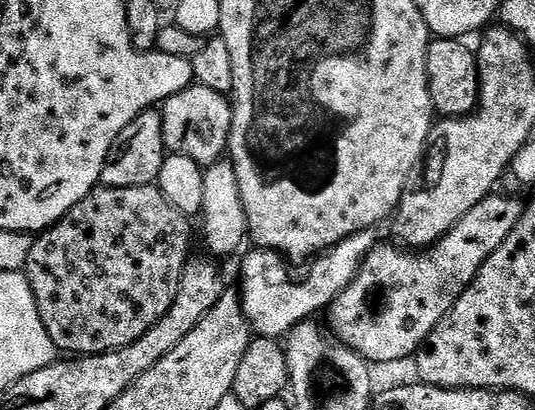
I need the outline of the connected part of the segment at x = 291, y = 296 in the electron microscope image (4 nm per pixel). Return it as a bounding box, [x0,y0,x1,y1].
[237,230,375,339]

